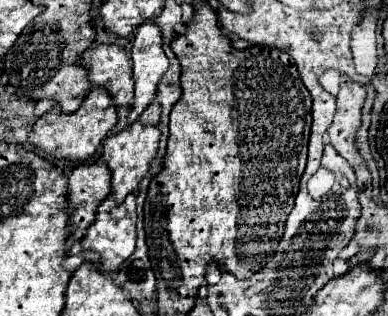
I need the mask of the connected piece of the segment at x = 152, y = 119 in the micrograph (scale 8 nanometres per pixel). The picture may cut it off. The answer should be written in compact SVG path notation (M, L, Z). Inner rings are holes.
M153 99L153 101L151 101L151 105L141 113L139 121L141 121L143 125L157 125L157 123L159 123L159 117L161 117L159 101L157 101L157 99Z

